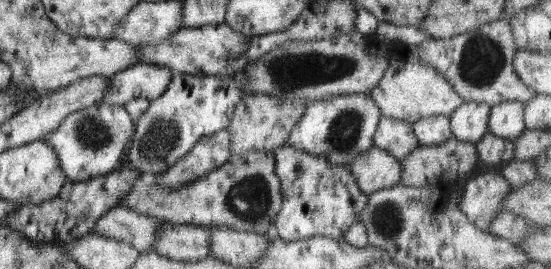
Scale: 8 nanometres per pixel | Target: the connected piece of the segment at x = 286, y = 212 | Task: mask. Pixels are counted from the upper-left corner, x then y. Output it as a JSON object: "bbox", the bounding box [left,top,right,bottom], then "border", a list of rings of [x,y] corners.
{"bbox":[272,144,368,242],"border":[[[287,144],[272,152],[276,177],[280,180],[282,191],[282,208],[278,216],[274,217],[273,232],[286,242],[315,236],[326,236],[334,240],[344,238],[368,204],[368,194],[358,189],[349,168],[328,162],[328,158],[322,156],[310,156]]]}

